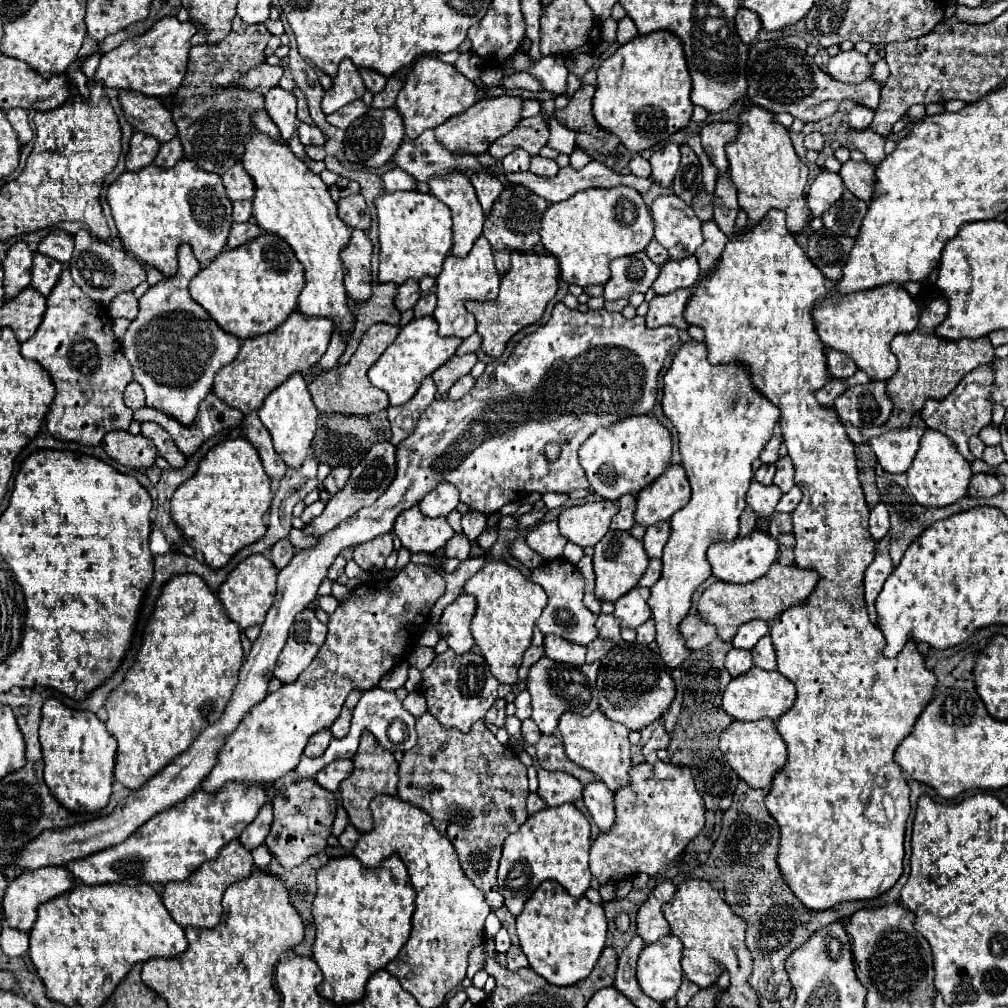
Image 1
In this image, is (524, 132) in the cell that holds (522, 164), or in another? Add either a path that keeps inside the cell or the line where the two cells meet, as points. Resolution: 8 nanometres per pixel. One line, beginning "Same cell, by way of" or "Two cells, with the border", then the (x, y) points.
Two cells, with the border (500, 162), (504, 156), (508, 156), (508, 154), (515, 152), (517, 149), (524, 149), (531, 156)

